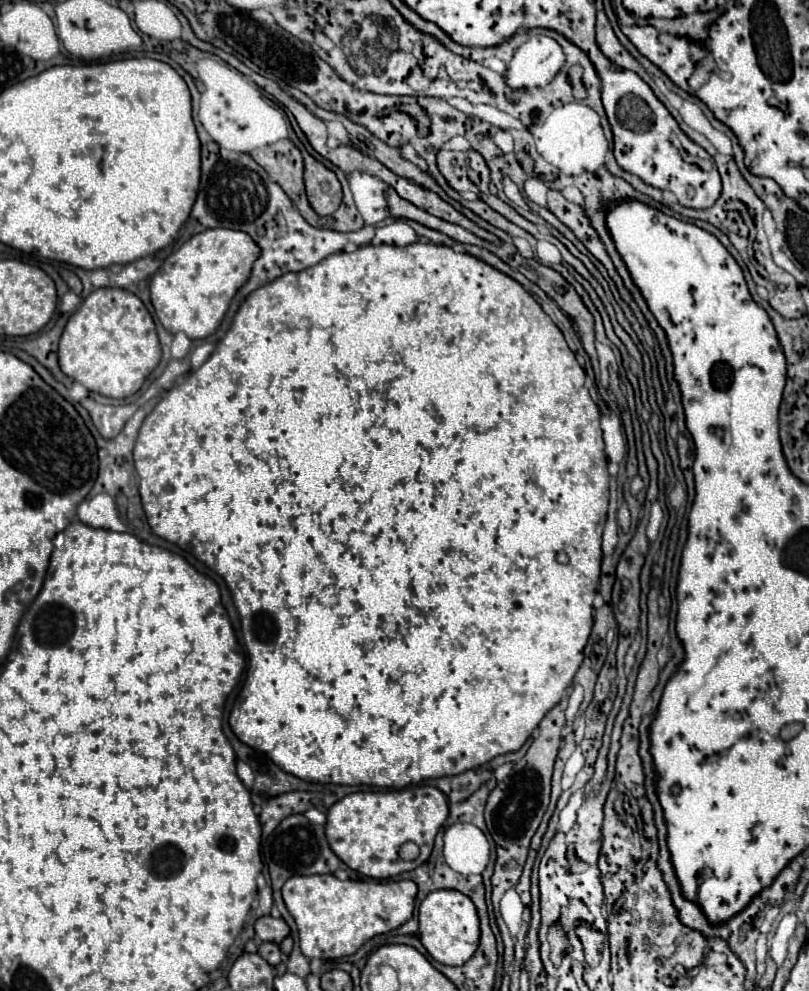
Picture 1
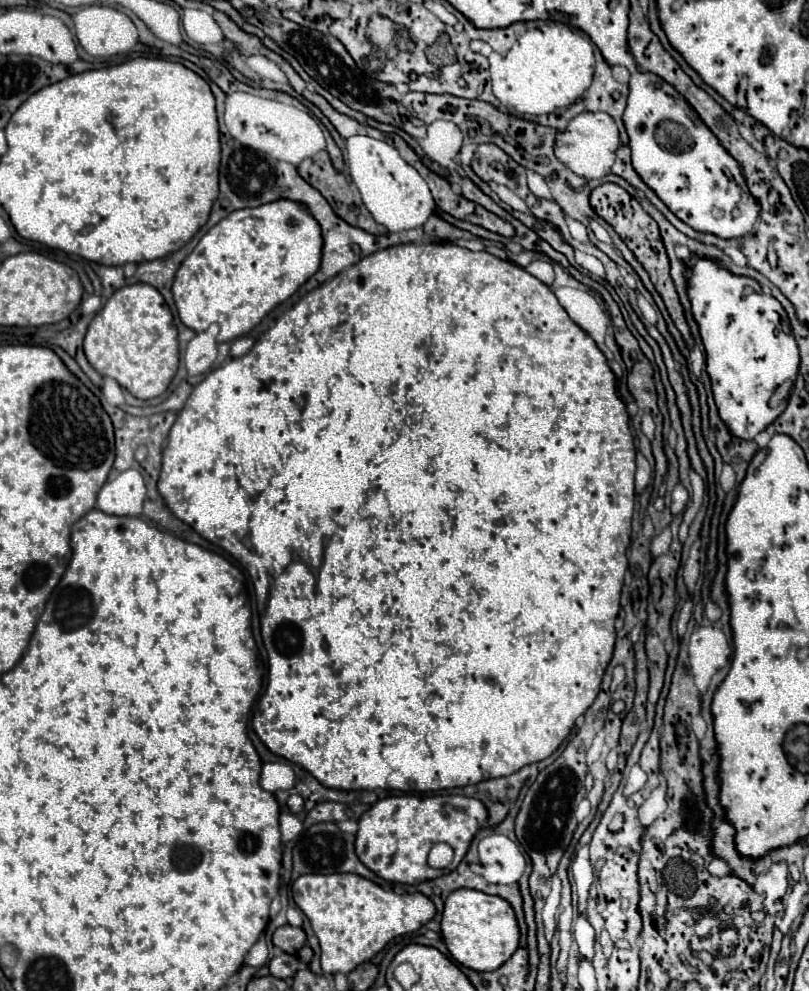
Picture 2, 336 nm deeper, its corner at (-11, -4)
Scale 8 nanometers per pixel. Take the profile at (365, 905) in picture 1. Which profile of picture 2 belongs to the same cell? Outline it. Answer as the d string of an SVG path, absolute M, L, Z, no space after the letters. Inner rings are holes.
M355 873L301 875L291 887L291 895L293 895L295 903L299 905L299 909L311 921L311 927L321 945L321 969L323 969L323 973L329 973L329 975L353 971L359 963L369 961L377 951L381 951L387 941L391 941L393 937L417 931L421 925L425 925L435 915L435 905L423 893L397 895L393 891L381 889L373 881L363 879L361 875L355 875Z

